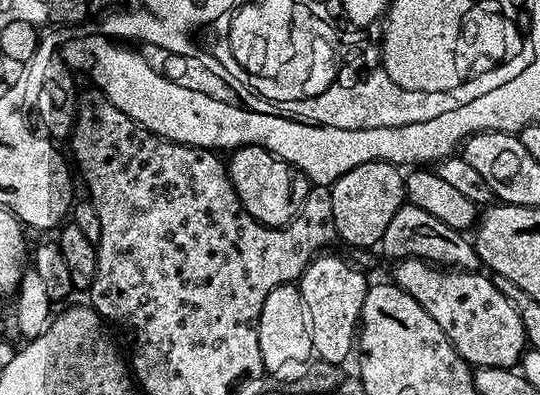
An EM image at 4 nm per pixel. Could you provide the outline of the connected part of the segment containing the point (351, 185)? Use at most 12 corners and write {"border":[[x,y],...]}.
{"border":[[387,160],[354,166],[330,186],[336,235],[379,245],[406,203]]}

